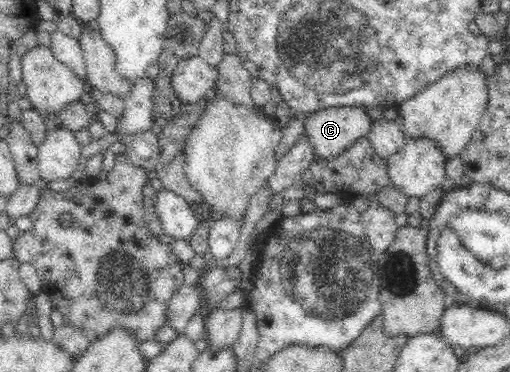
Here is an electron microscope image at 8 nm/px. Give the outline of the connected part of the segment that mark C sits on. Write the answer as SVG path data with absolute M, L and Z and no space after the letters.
M328 107L308 114L304 120L304 135L312 142L312 152L316 158L331 159L352 146L356 140L366 137L373 124L366 113L367 107Z

